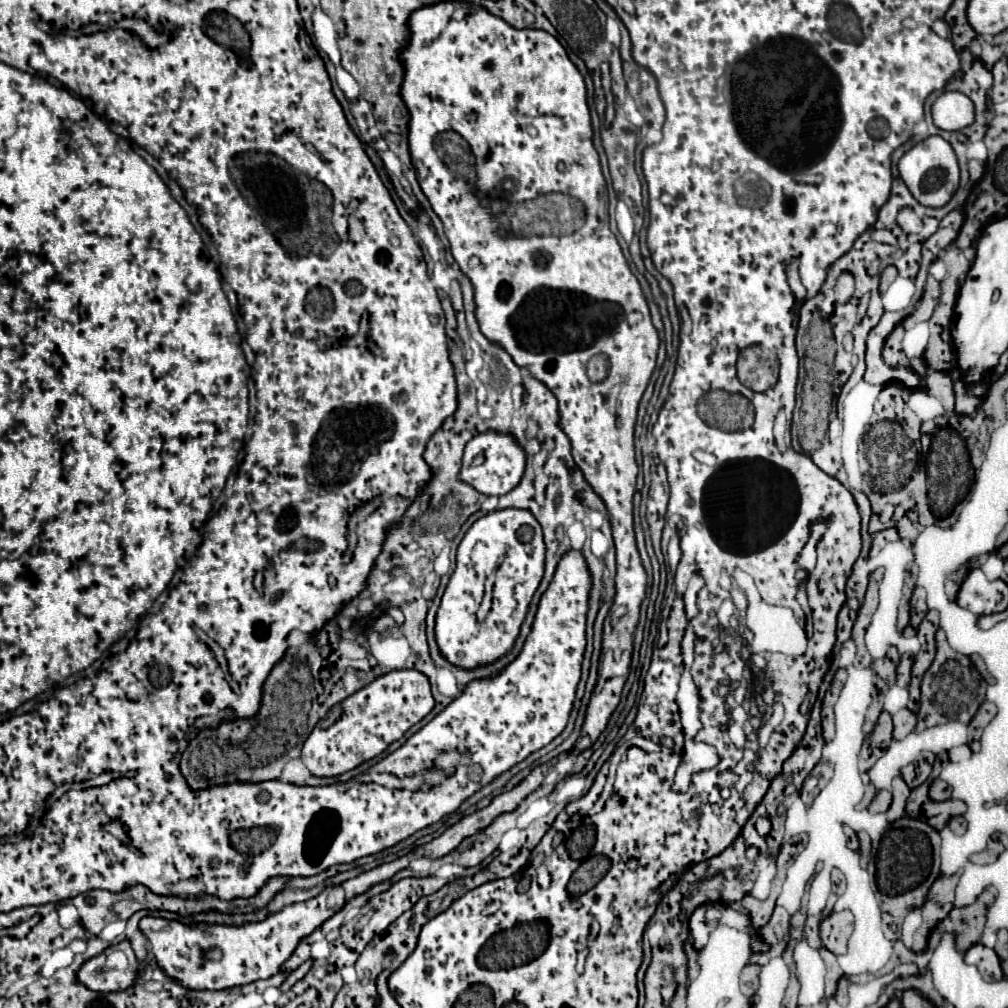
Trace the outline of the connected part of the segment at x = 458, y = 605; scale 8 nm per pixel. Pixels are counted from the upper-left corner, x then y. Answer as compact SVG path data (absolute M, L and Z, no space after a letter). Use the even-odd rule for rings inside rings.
M506 508L506 510L490 512L490 514L486 514L484 518L476 520L476 522L470 526L470 530L464 534L464 538L462 538L462 542L460 542L460 546L458 546L458 552L456 552L456 570L454 570L454 574L452 574L448 580L448 584L444 590L440 606L436 614L435 638L440 652L447 661L454 664L454 666L458 666L458 668L472 670L472 668L478 668L478 666L492 664L492 662L496 662L498 658L506 656L506 654L512 650L512 646L514 646L514 642L516 642L516 638L518 638L518 634L520 634L520 626L522 626L522 622L524 622L524 618L526 618L526 610L529 609L530 600L532 600L534 592L536 592L536 588L538 588L538 584L540 584L540 580L542 580L542 574L544 574L544 542L542 542L542 530L540 530L540 524L536 518L534 518L528 510ZM492 572L496 572L496 584L494 584L494 592L492 592L492 608L490 608L490 612L488 612L488 616L486 616L486 622L484 622L484 624L478 624L478 622L476 622L476 616L474 616L474 614L476 614L476 606L474 606L474 602L472 602L472 600L474 600L476 592L480 592L480 590L484 588L486 576L488 576L488 574L492 574Z

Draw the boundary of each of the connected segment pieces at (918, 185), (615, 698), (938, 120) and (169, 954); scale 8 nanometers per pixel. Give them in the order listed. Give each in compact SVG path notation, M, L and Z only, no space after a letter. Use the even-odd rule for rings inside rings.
M930 136L918 142L912 150L908 150L898 162L898 172L904 184L908 186L908 190L912 192L912 196L922 206L928 206L928 208L942 208L944 204L948 204L948 200L952 198L952 192L948 186L958 188L958 176L960 176L956 154L952 146L940 136Z
M614 676L610 680L606 680L604 688L596 696L592 696L592 700L588 704L588 710L586 710L584 724L582 724L582 734L588 734L592 742L606 728L610 714L618 706L624 680L626 680L626 676Z
M944 92L932 104L932 118L940 130L958 132L974 122L974 104L960 92Z
M324 890L312 900L286 906L264 922L246 926L184 926L162 918L142 918L140 928L152 944L150 952L156 964L168 978L188 990L226 990L274 976L296 950L298 942L328 920L327 894L328 890ZM210 950L216 950L216 956L210 956Z

